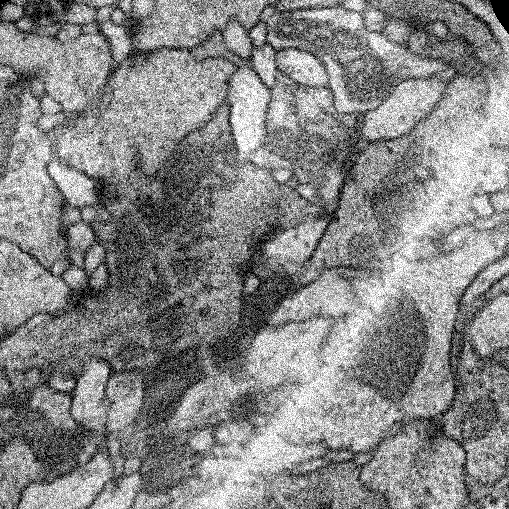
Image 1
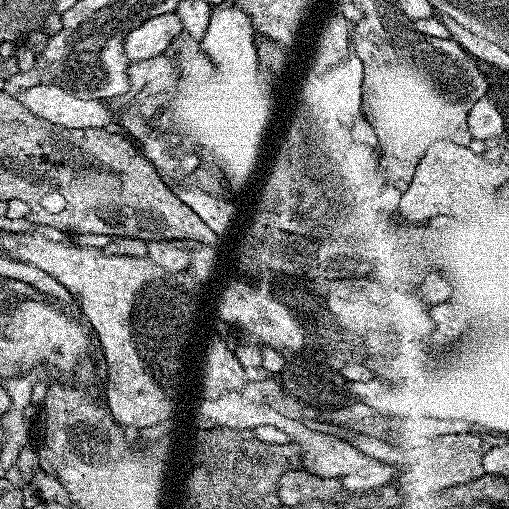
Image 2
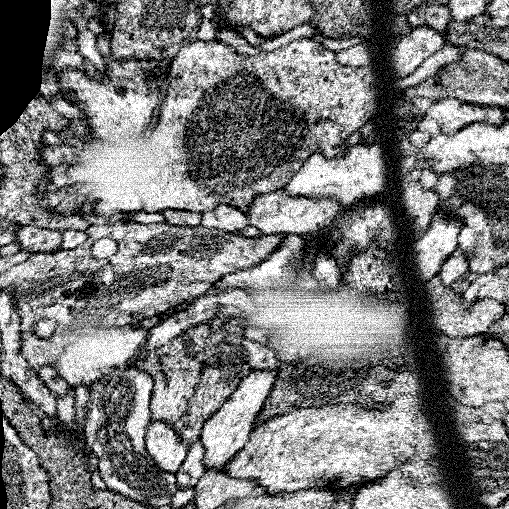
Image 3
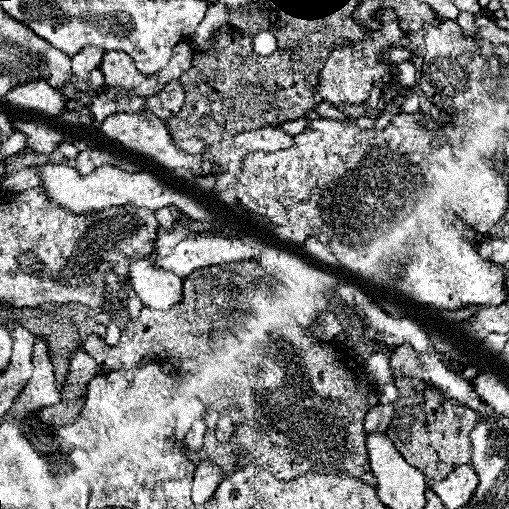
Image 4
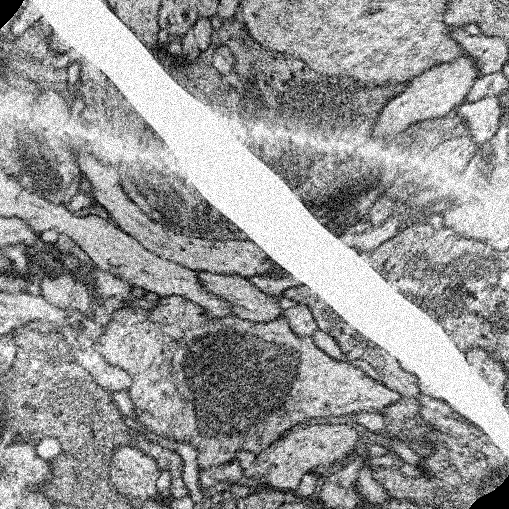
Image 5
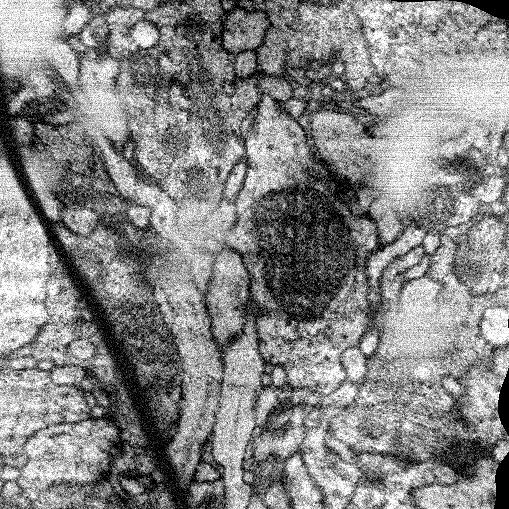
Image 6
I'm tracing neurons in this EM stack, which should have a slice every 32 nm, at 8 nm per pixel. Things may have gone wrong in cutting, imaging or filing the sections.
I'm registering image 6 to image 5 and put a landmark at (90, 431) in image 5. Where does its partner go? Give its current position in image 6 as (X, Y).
(410, 357)

